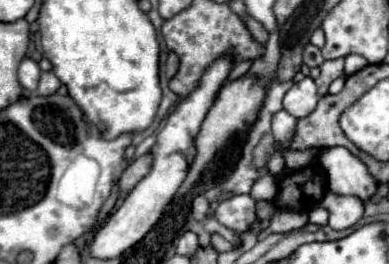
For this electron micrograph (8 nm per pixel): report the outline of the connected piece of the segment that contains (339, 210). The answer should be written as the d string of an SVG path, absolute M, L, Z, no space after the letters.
M326 191L320 207L328 209L330 227L334 231L344 231L344 229L354 227L360 221L362 213L364 213L364 203L360 199L340 197L340 195L334 195L330 191Z

